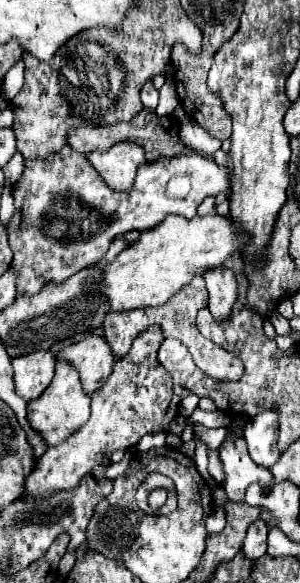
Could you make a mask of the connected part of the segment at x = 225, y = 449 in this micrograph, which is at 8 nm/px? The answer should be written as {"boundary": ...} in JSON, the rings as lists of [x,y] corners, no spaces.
{"boundary":[[[242,437],[236,441],[224,439],[224,443],[220,445],[220,459],[222,459],[224,471],[226,471],[224,489],[232,503],[244,503],[246,489],[252,483],[258,483],[262,487],[262,491],[272,489],[274,475],[268,469],[256,465],[248,457],[248,447]]]}

